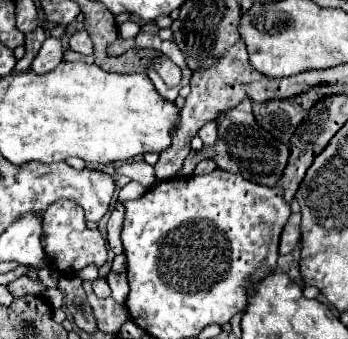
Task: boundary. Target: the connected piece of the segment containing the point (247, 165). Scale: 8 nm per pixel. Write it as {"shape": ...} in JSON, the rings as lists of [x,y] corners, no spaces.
{"shape":[[[240,101],[240,105],[236,105],[236,109],[232,109],[228,113],[220,113],[216,123],[218,123],[216,143],[212,147],[204,147],[200,151],[190,151],[190,155],[186,157],[186,161],[182,165],[182,173],[192,175],[194,167],[196,167],[192,163],[198,163],[202,159],[212,159],[224,171],[242,173],[242,177],[252,183],[274,187],[284,173],[286,161],[290,157],[290,147],[286,143],[276,141],[270,133],[260,129],[260,125],[252,113],[252,103]]]}

